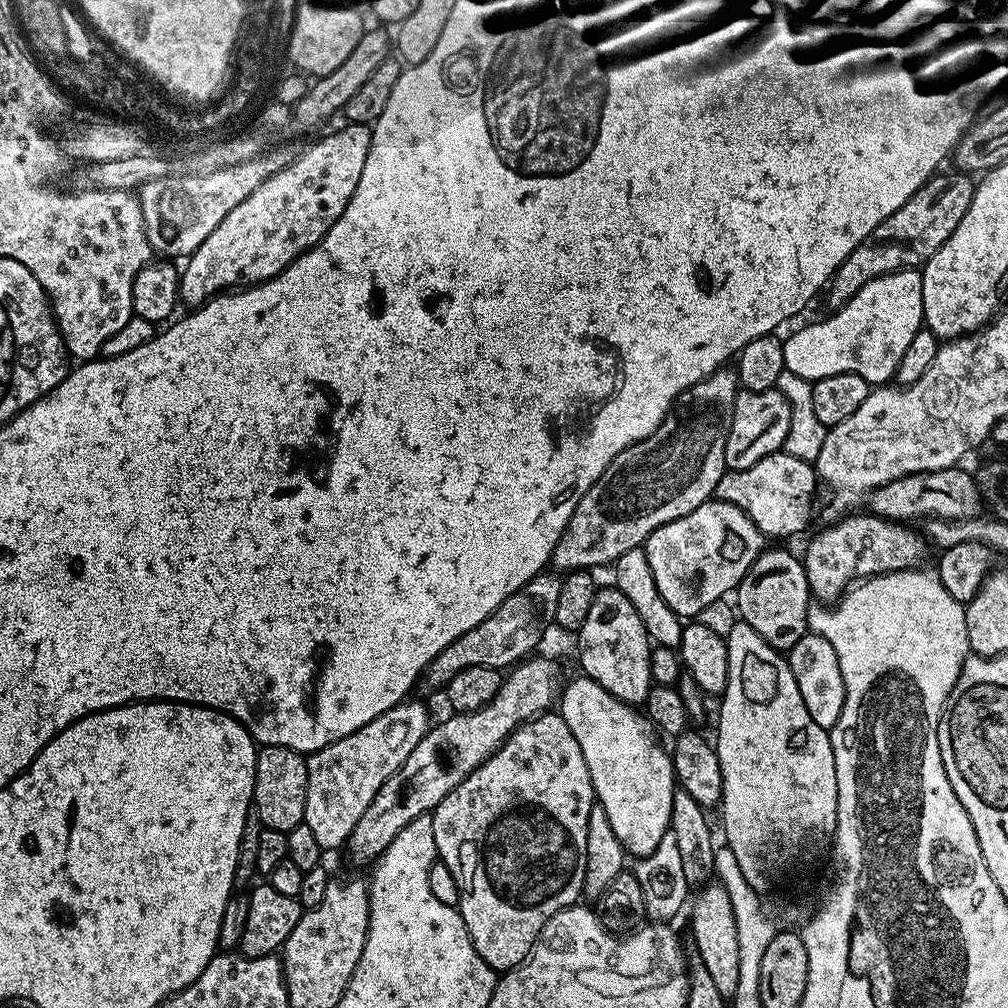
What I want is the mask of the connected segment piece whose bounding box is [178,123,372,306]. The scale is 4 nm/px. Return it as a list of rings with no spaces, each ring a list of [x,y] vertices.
[[[367,124],[343,125],[341,132],[332,132],[321,138],[317,144],[312,144],[296,161],[285,163],[280,171],[275,172],[270,179],[262,182],[246,202],[238,202],[234,210],[222,222],[218,222],[218,230],[198,246],[198,250],[187,257],[184,273],[178,276],[179,299],[188,306],[199,306],[205,300],[232,290],[241,280],[241,285],[255,286],[265,280],[271,280],[283,272],[288,265],[315,244],[324,239],[324,235],[338,222],[338,218],[346,210],[350,198],[354,198],[354,190],[362,178],[362,170],[366,170],[366,158],[372,145],[372,129]]]

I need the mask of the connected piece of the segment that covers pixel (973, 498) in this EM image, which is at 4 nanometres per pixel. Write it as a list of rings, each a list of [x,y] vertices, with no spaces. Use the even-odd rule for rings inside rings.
[[[963,467],[943,468],[937,472],[919,472],[898,478],[886,486],[876,488],[870,493],[872,500],[871,515],[882,516],[886,520],[897,522],[916,522],[919,516],[923,518],[935,518],[937,520],[971,520],[981,515],[982,497],[977,477],[968,472],[963,472]]]

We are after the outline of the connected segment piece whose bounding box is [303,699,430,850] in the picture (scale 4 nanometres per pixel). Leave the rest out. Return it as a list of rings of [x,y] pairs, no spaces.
[[[411,700],[394,705],[378,718],[366,722],[366,726],[354,730],[354,734],[307,757],[308,785],[303,823],[310,826],[322,850],[343,849],[347,845],[348,836],[354,826],[358,826],[358,818],[366,814],[366,806],[374,802],[374,794],[378,794],[382,782],[410,758],[410,750],[414,750],[427,734],[430,727],[428,708]]]

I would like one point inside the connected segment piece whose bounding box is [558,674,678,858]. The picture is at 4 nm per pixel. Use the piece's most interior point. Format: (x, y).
(632, 779)

